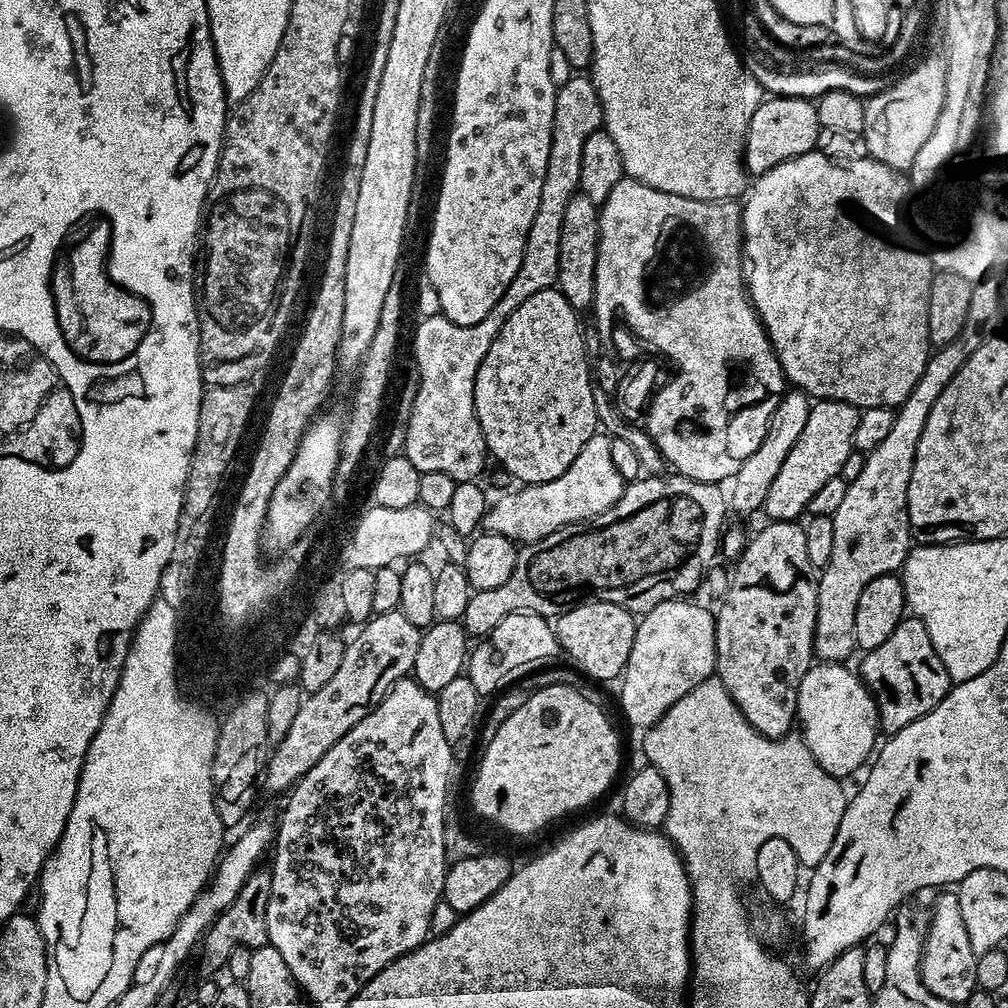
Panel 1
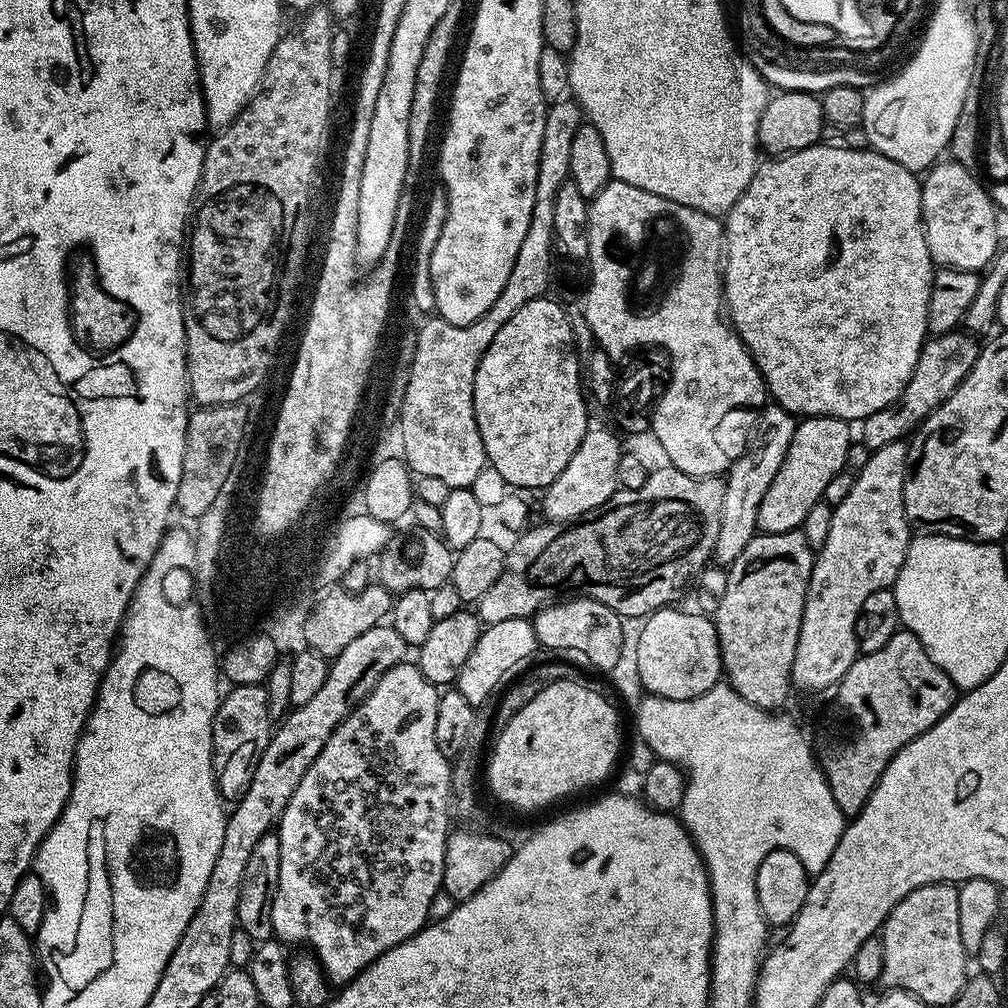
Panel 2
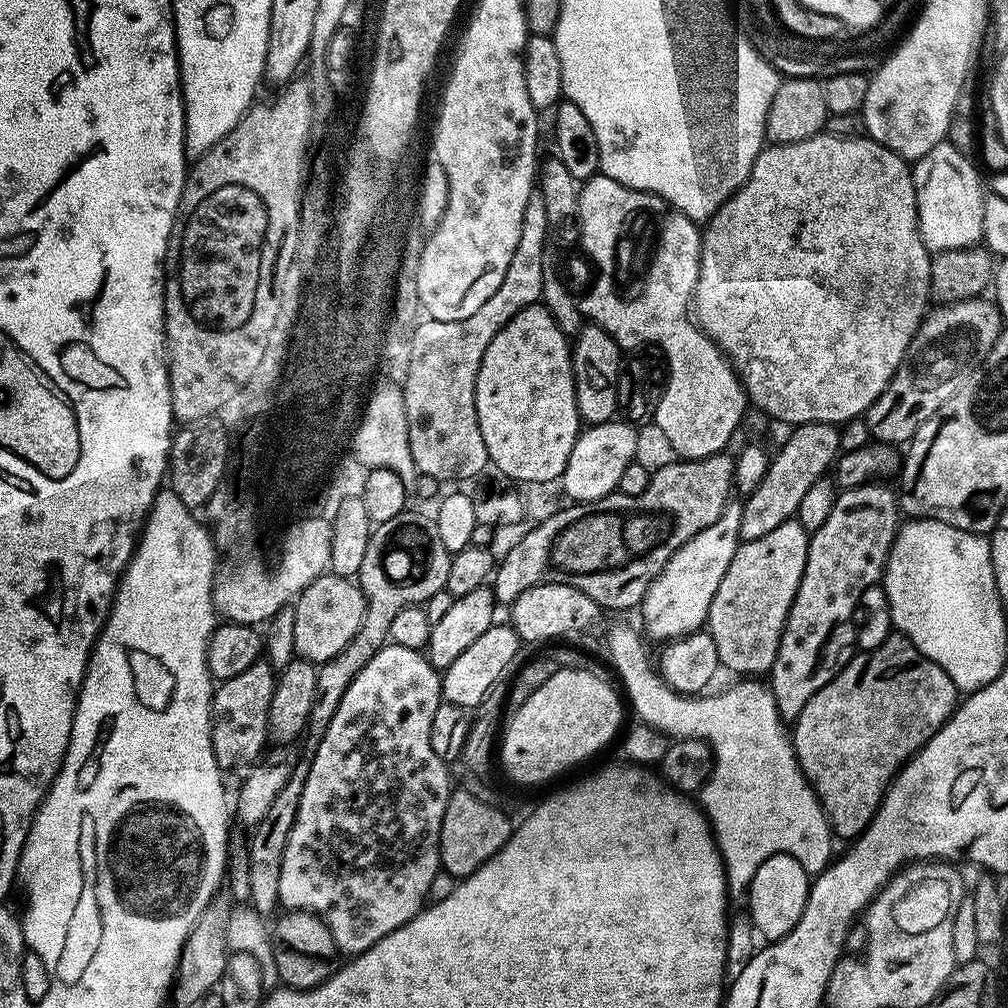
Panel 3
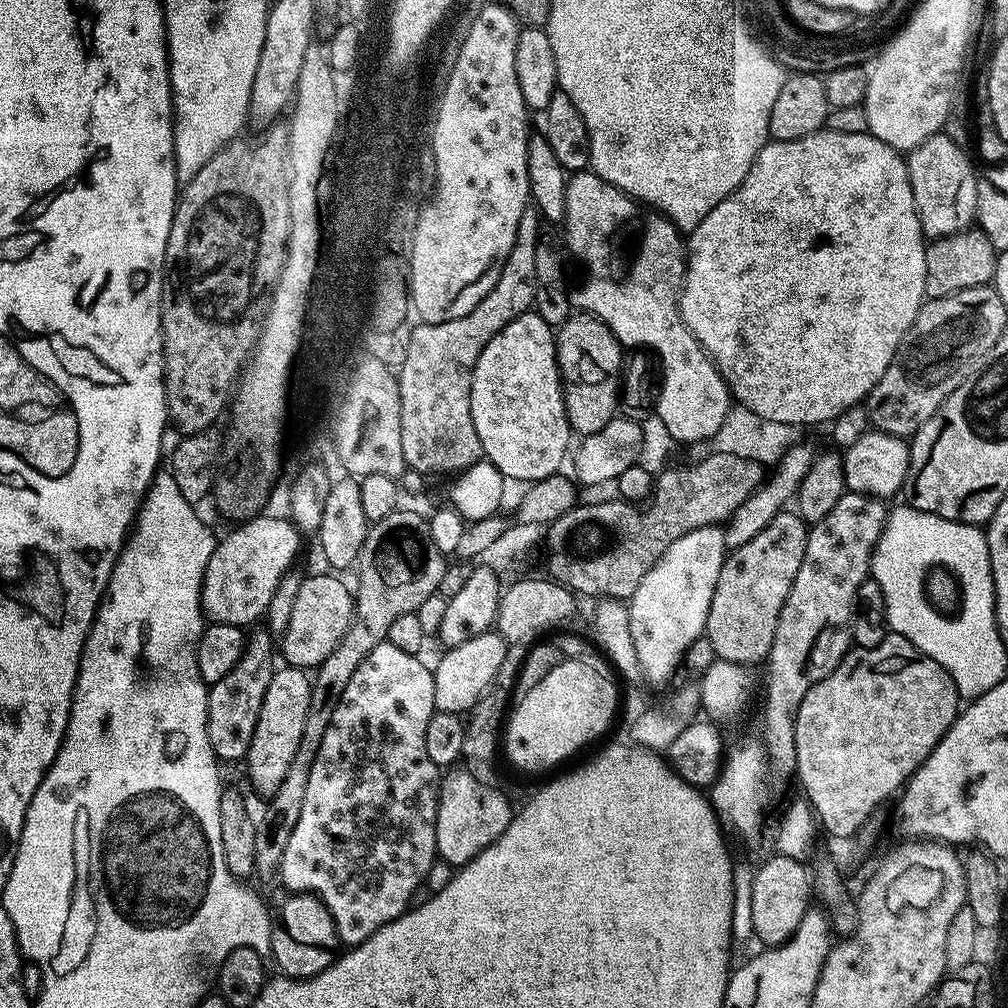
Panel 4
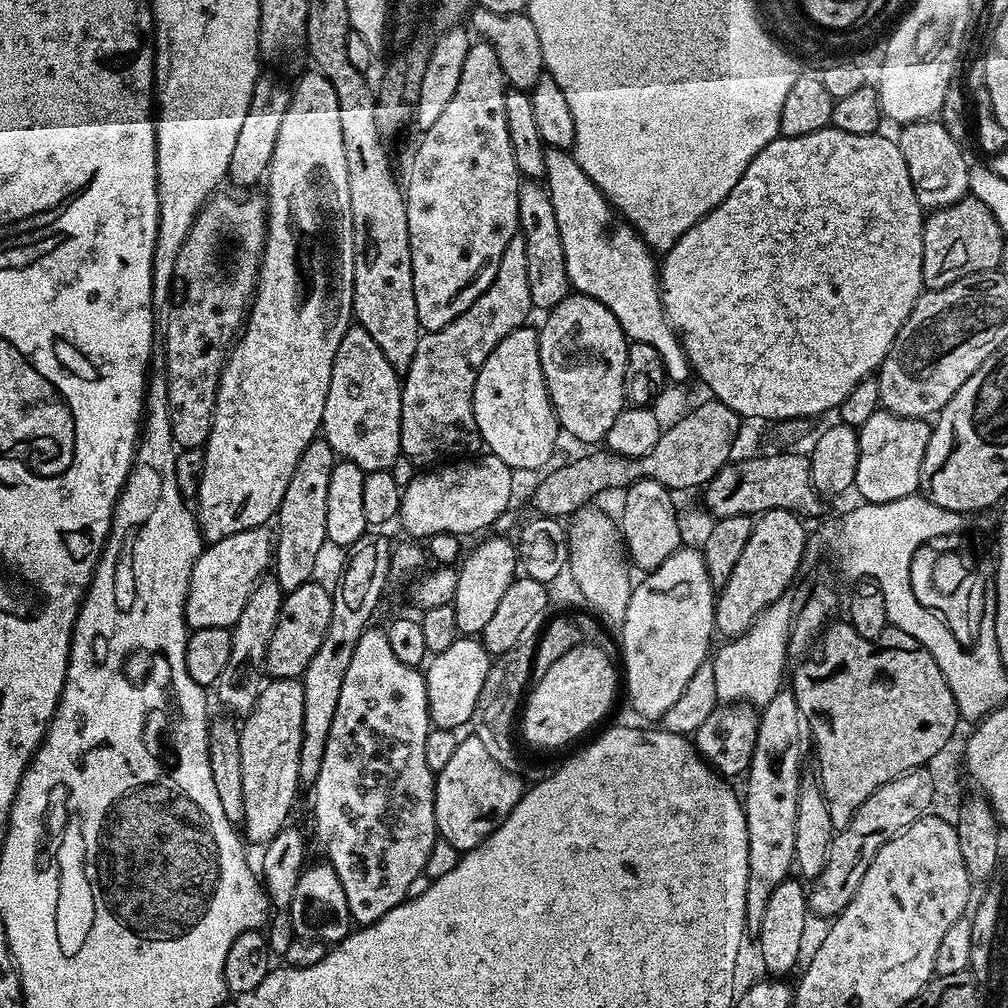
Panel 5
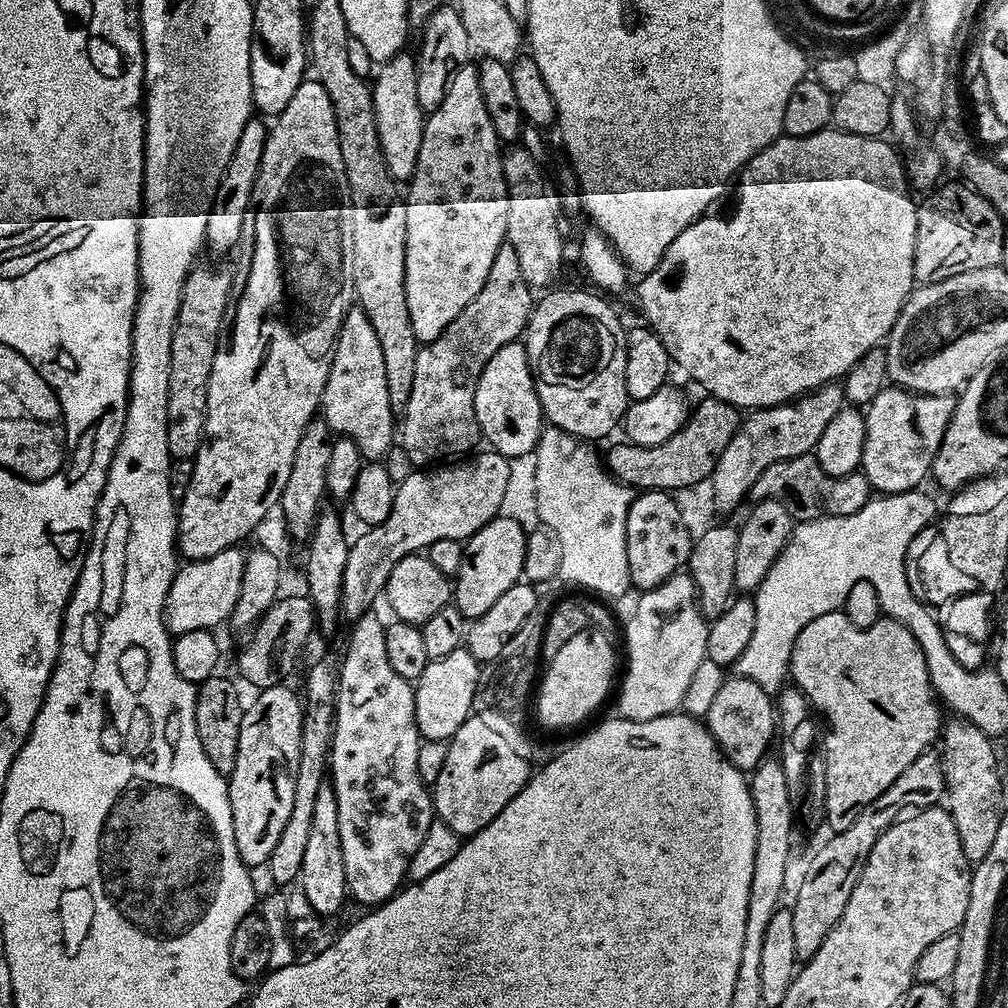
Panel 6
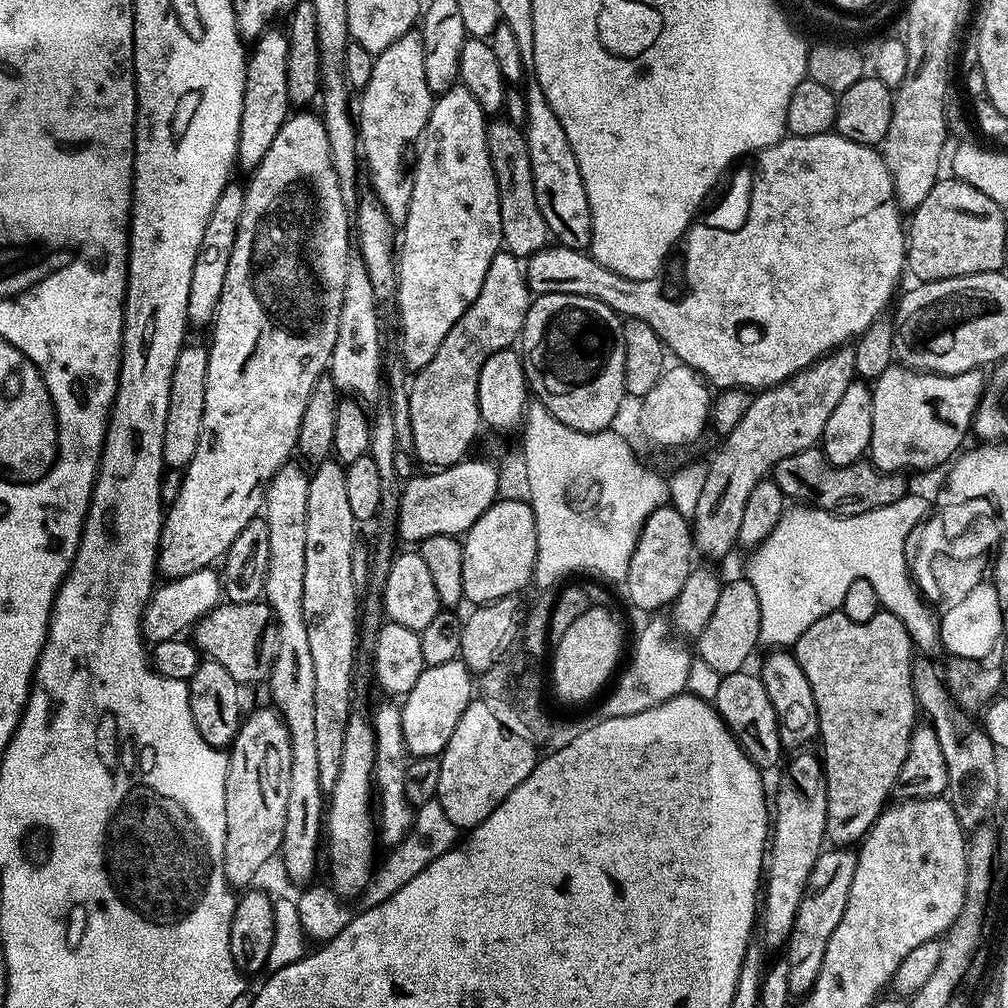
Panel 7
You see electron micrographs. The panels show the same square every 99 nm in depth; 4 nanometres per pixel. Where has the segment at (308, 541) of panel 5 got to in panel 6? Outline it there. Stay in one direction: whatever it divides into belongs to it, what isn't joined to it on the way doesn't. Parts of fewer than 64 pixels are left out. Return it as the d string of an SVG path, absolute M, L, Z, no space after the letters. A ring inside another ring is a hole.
M314 418L302 430L302 438L298 438L298 450L294 450L294 466L290 466L290 478L286 478L286 486L280 495L278 512L284 515L284 524L294 539L300 542L307 541L312 534L312 527L316 525L316 518L321 511L320 499L325 499L328 487L326 486L326 465L330 462L330 450L334 433L323 420Z

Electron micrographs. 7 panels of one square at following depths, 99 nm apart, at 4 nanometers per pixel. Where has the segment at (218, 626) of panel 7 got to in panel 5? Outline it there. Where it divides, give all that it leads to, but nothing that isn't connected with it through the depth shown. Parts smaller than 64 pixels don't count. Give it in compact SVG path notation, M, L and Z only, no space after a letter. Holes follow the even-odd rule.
M317 582L298 586L298 590L287 593L280 607L278 626L270 637L270 646L266 650L264 663L267 675L277 680L295 680L303 676L310 660L318 652L331 618L331 591L327 591Z

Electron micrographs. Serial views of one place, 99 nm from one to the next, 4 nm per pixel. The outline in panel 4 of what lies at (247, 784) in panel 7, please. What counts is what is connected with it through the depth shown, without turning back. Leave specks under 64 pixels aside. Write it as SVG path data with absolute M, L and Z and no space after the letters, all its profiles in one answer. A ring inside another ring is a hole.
M280 666L273 671L270 690L266 690L266 698L262 698L258 726L254 726L246 757L248 776L253 786L266 798L279 791L290 762L294 762L294 754L298 754L298 742L302 742L302 726L306 726L311 693L312 680L305 669Z

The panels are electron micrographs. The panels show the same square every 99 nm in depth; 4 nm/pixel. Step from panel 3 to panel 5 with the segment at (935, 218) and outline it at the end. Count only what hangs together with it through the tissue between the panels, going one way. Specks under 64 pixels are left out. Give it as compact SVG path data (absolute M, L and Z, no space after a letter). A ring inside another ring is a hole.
M939 119L919 120L914 124L906 124L899 129L899 132L898 143L902 150L902 158L906 158L906 170L910 174L910 182L914 186L914 194L921 209L946 208L969 195L968 170L970 160L964 157L964 152L960 149L963 148L961 141L950 138L946 126L940 123Z

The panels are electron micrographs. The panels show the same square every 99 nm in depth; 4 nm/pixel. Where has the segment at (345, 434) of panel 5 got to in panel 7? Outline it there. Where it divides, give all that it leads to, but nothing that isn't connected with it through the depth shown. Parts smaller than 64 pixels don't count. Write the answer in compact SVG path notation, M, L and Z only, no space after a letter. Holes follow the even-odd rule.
M358 254L349 255L346 290L342 294L342 314L338 314L338 338L332 351L330 375L341 393L354 394L355 399L361 402L379 401L382 396L380 312L376 307L378 301L370 286L370 274L366 274L366 262L362 262Z

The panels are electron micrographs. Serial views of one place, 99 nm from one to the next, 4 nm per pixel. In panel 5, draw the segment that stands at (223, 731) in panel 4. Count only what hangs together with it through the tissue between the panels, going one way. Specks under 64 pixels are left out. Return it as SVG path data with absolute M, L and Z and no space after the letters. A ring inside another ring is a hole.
M275 578L261 579L260 583L252 589L250 598L246 602L245 609L238 618L238 622L232 625L230 631L232 634L232 645L230 646L230 662L226 662L226 670L222 670L220 681L214 685L214 696L221 700L229 708L231 715L236 718L247 717L252 707L258 702L260 691L264 689L266 683L266 650L270 646L270 637L274 634L274 626L278 626L280 617L280 607L284 601L285 593L281 592L278 582Z

